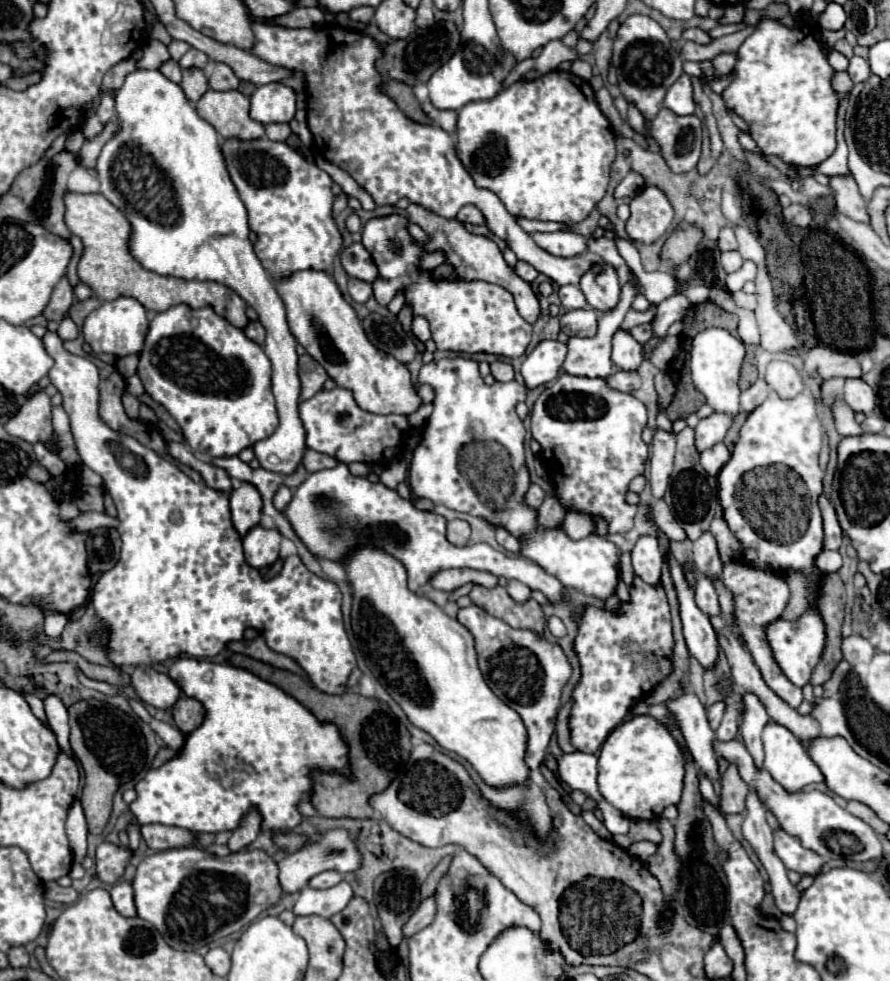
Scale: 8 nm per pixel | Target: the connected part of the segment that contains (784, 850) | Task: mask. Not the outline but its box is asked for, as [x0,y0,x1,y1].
[774,829,822,875]

